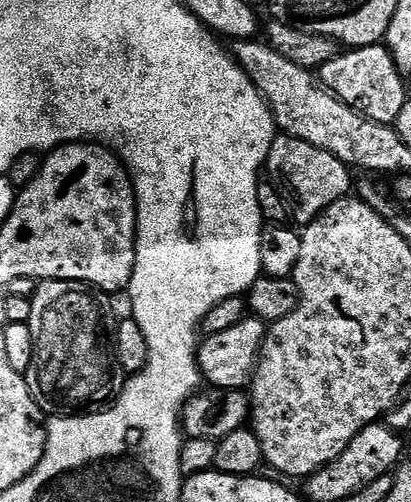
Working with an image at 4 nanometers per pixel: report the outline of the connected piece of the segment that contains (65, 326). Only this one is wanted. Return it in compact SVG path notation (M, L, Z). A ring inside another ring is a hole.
M44 280L39 283L32 302L32 346L34 357L30 371L25 373L28 386L32 390L32 398L51 417L85 416L113 405L125 388L127 377L122 371L114 349L114 329L116 315L110 309L109 295L103 294L81 284L79 280Z

